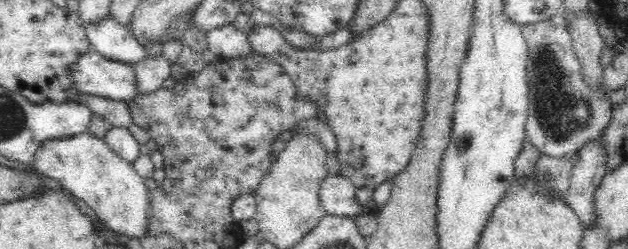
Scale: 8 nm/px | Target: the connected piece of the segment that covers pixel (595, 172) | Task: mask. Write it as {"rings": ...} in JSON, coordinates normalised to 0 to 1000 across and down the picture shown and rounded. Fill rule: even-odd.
{"rings":[[[955,546],[944,570],[935,570],[919,606],[919,635],[912,651],[906,707],[906,763],[898,787],[900,815],[916,847],[928,916],[947,896],[946,847],[947,763],[963,707],[962,602],[955,578]]]}

